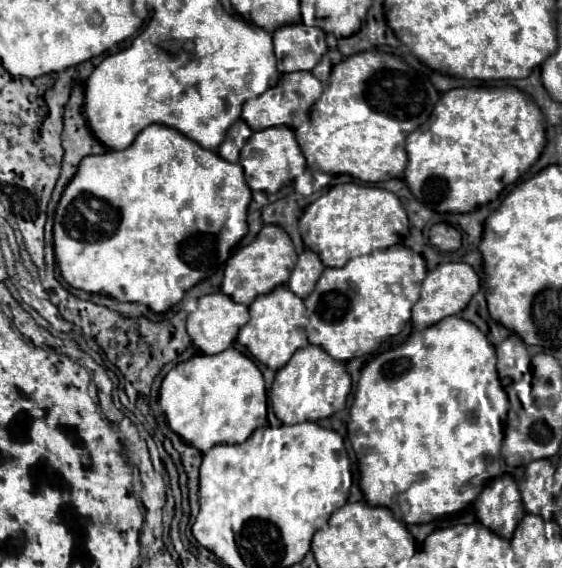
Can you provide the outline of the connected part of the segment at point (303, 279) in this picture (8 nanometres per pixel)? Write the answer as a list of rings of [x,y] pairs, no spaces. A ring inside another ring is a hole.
[[[305,249],[299,255],[299,261],[297,261],[297,265],[295,265],[293,273],[291,273],[291,279],[287,283],[289,289],[295,295],[299,295],[301,299],[305,299],[313,291],[313,287],[315,287],[317,279],[321,277],[323,269],[325,269],[325,265],[321,263],[319,255],[309,251],[309,249]]]

